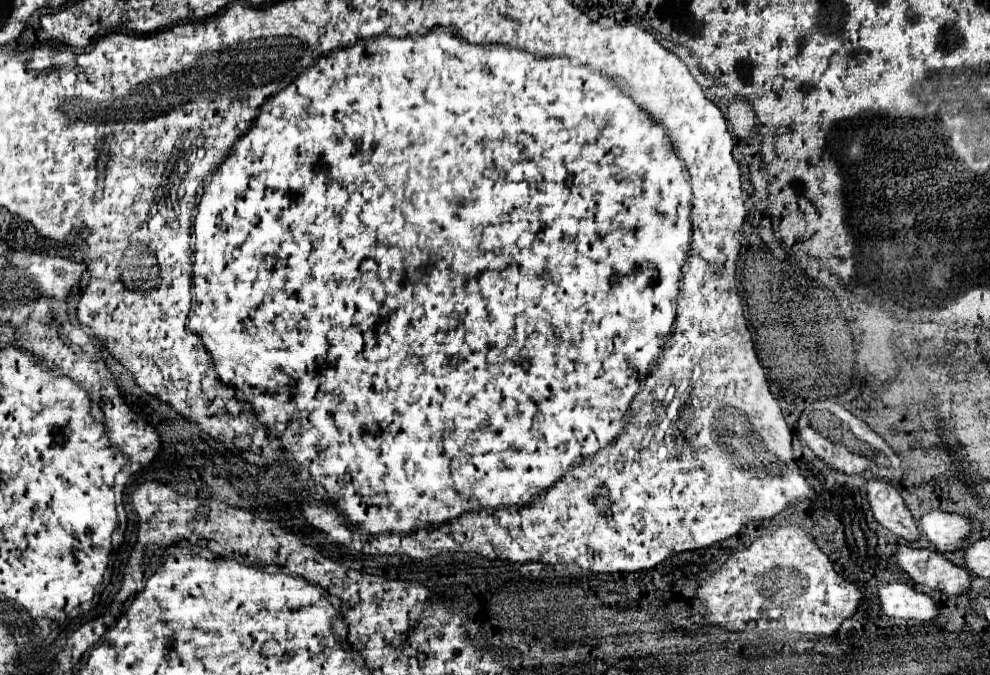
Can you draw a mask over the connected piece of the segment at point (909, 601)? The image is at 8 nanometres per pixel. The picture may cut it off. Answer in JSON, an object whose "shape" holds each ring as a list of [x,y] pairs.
{"shape":[[[902,582],[878,584],[880,606],[886,616],[892,618],[910,618],[918,622],[932,622],[938,618],[938,602],[922,592],[916,592],[912,586]]]}

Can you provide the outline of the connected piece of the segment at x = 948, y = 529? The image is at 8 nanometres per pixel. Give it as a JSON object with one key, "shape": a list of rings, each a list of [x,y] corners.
{"shape":[[[932,510],[918,520],[920,532],[932,542],[932,546],[946,554],[964,548],[964,540],[974,532],[974,526],[958,514]]]}

